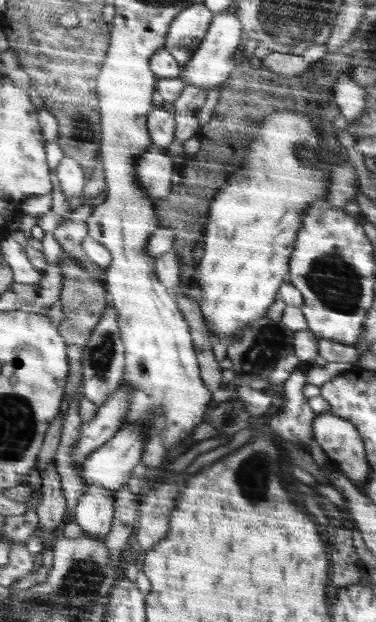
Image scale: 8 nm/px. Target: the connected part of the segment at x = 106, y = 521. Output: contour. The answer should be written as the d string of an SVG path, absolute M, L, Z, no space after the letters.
M84 484L84 495L74 507L74 519L84 533L104 540L114 524L115 495L98 484Z

